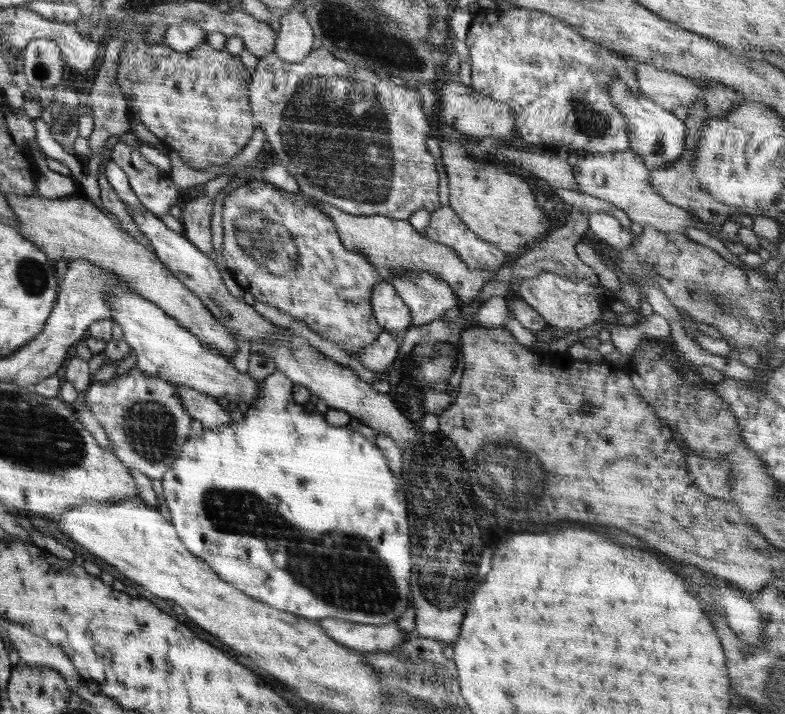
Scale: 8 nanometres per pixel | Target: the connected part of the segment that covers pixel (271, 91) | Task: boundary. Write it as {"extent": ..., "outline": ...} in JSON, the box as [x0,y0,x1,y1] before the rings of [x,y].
{"extent":[247,47,441,220],"outline":[[[322,47],[317,48],[317,50],[312,49],[300,62],[286,62],[274,52],[270,53],[267,56],[259,57],[259,63],[255,68],[254,74],[251,74],[249,82],[250,83],[247,88],[248,98],[251,106],[252,118],[255,121],[255,125],[256,121],[259,121],[259,127],[264,131],[267,140],[266,145],[272,152],[274,160],[282,163],[286,167],[286,170],[297,180],[300,193],[308,197],[318,199],[319,201],[327,202],[329,205],[332,205],[333,207],[336,207],[337,209],[340,209],[345,213],[353,214],[356,216],[384,215],[393,219],[407,220],[411,214],[414,214],[414,212],[420,210],[421,208],[432,213],[441,207],[440,202],[438,201],[438,170],[436,169],[434,157],[430,155],[426,148],[425,141],[427,138],[432,138],[432,136],[435,136],[437,130],[433,126],[432,121],[427,119],[428,116],[424,114],[420,98],[421,95],[414,87],[406,85],[396,85],[395,83],[392,83],[389,78],[378,78],[378,76],[376,76],[376,74],[374,74],[372,70],[364,70],[364,68],[354,68],[354,66],[350,66],[350,64],[348,64],[347,62],[336,58],[331,52],[328,52],[328,50],[323,49]]]}

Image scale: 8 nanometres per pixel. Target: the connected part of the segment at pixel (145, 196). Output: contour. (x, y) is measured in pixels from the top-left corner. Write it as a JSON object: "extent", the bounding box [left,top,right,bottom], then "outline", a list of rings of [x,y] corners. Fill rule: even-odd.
{"extent":[111,140,182,216],"outline":[[[113,140],[111,149],[111,161],[115,162],[126,174],[129,180],[130,188],[135,192],[139,201],[145,206],[146,210],[154,213],[156,216],[170,213],[170,207],[176,203],[182,203],[178,200],[178,192],[174,185],[173,172],[166,174],[163,170],[152,165],[139,151],[139,147],[130,146],[123,141]]]}

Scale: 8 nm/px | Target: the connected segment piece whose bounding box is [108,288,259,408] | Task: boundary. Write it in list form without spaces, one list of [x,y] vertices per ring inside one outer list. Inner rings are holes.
[[[120,288],[110,290],[113,321],[123,330],[123,340],[136,352],[136,370],[144,375],[152,375],[165,381],[171,381],[175,385],[184,385],[198,392],[206,393],[213,397],[227,398],[237,402],[242,407],[247,407],[257,400],[259,396],[259,381],[253,379],[248,373],[236,372],[231,360],[222,356],[211,347],[205,347],[202,341],[178,324],[175,318],[169,317],[160,307],[136,294],[126,294]]]

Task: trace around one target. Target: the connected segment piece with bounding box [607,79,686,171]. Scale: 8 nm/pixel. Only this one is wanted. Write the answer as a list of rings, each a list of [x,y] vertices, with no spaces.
[[[620,79],[607,84],[612,104],[623,114],[629,126],[629,150],[634,151],[651,171],[661,169],[674,162],[684,149],[684,121],[672,114],[672,111],[658,106],[652,99],[640,95],[637,97],[628,85]]]

